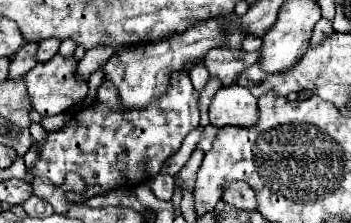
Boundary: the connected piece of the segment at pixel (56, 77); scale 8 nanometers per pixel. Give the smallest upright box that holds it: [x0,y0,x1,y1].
[24,54,88,116]

